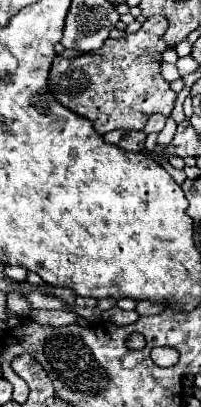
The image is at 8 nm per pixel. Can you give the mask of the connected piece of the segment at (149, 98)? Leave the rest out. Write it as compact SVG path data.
M149 16L133 34L111 40L89 54L75 58L55 56L49 70L49 86L59 104L93 122L95 130L103 136L111 130L143 130L149 114L169 114L175 102L175 92L159 74L161 52L167 48L161 42L165 32L165 18Z

